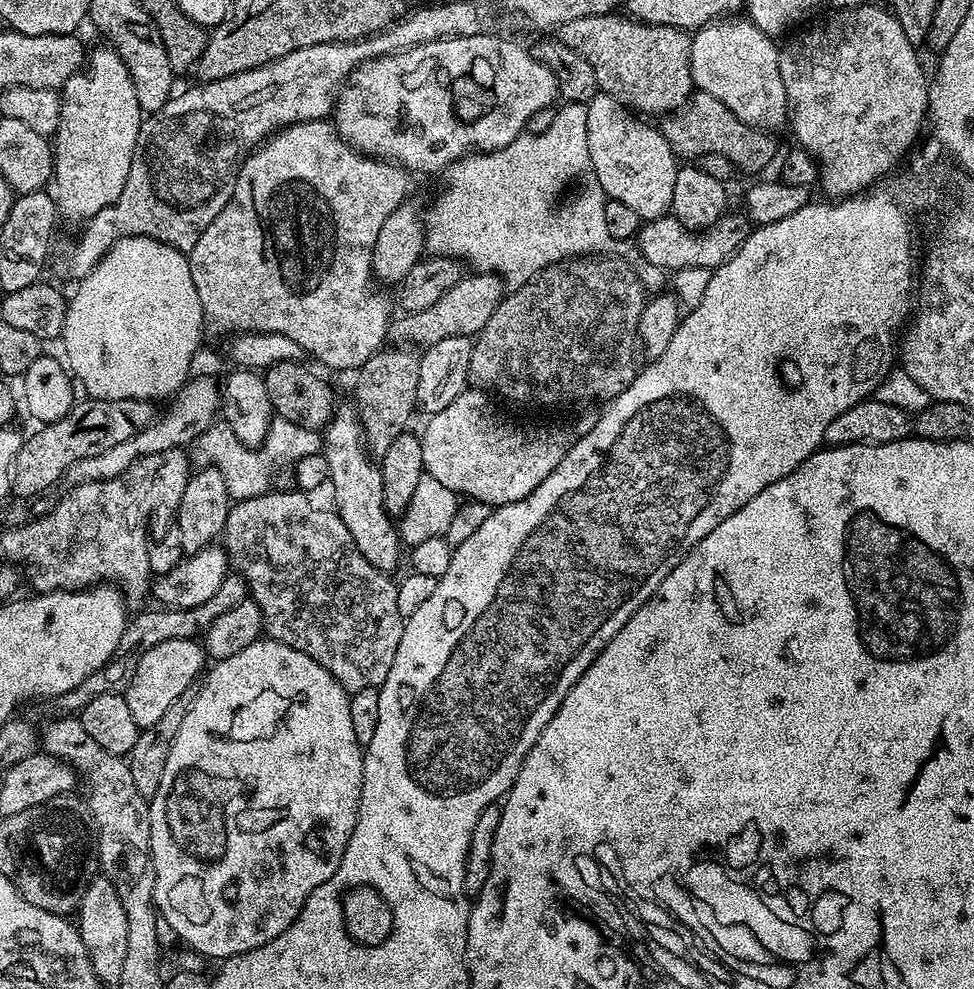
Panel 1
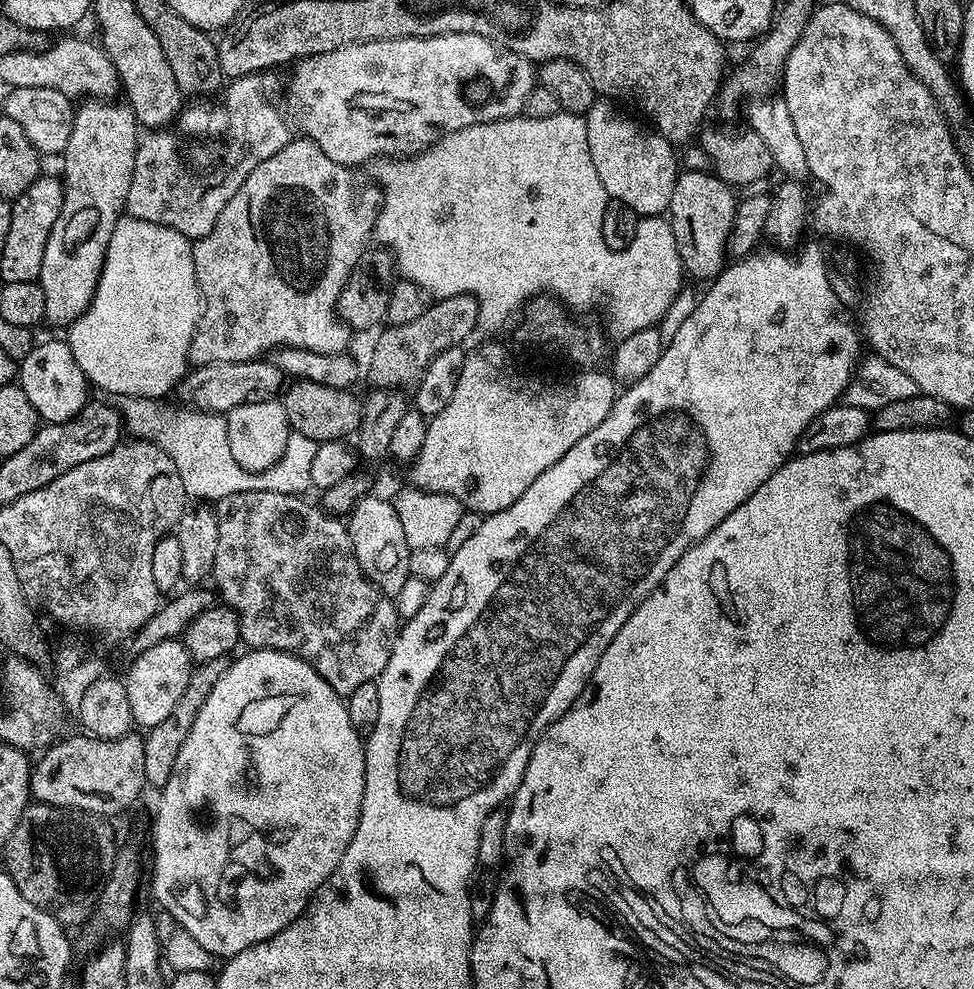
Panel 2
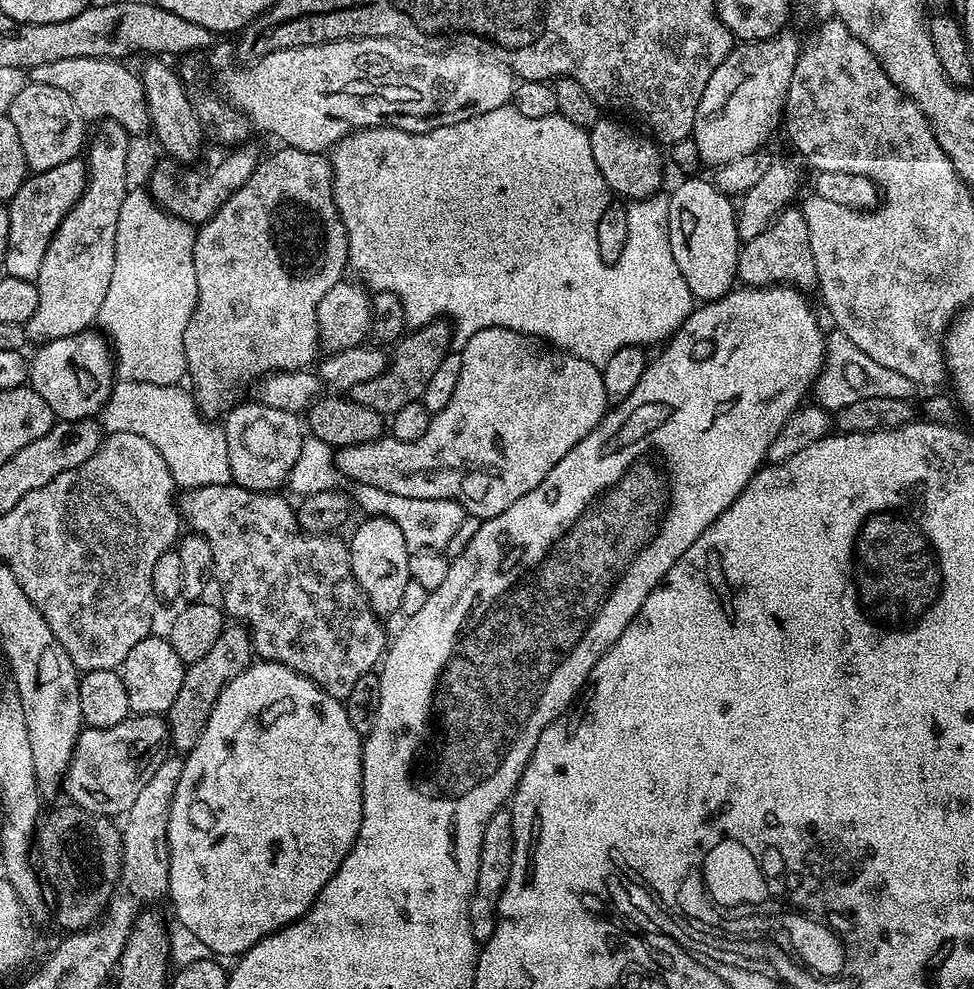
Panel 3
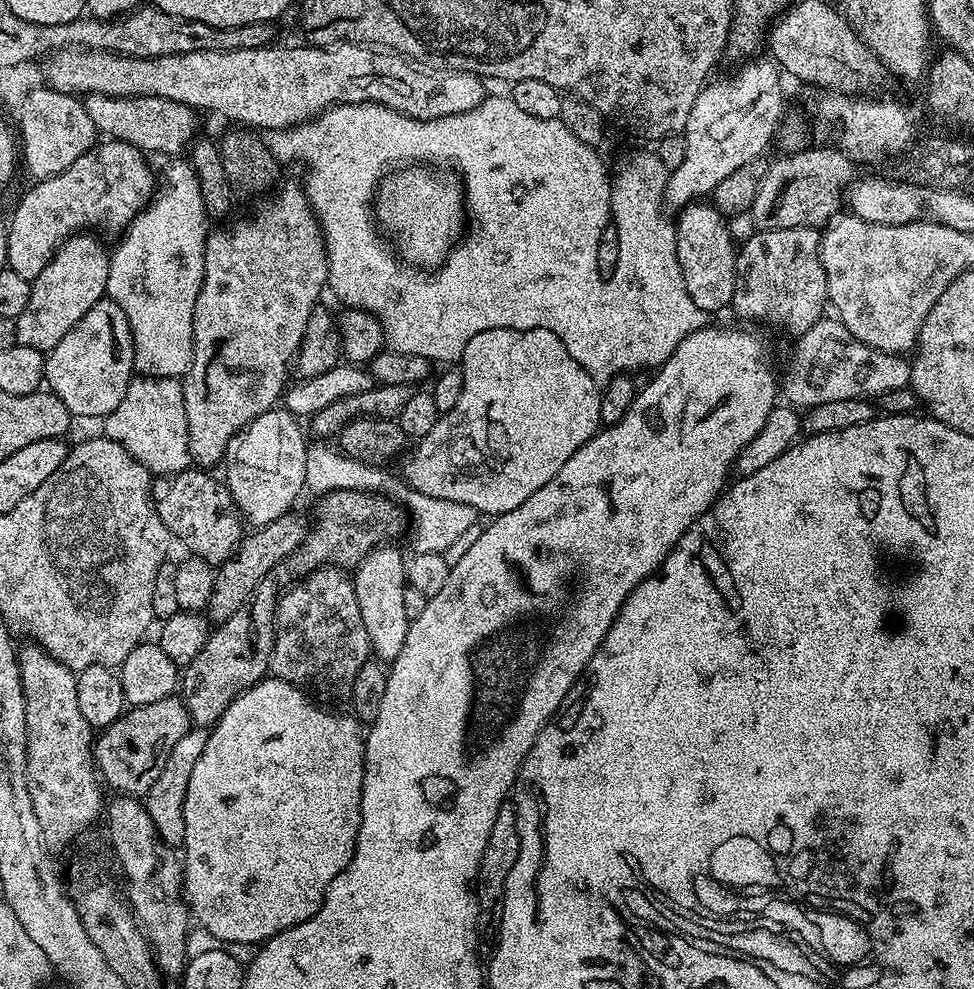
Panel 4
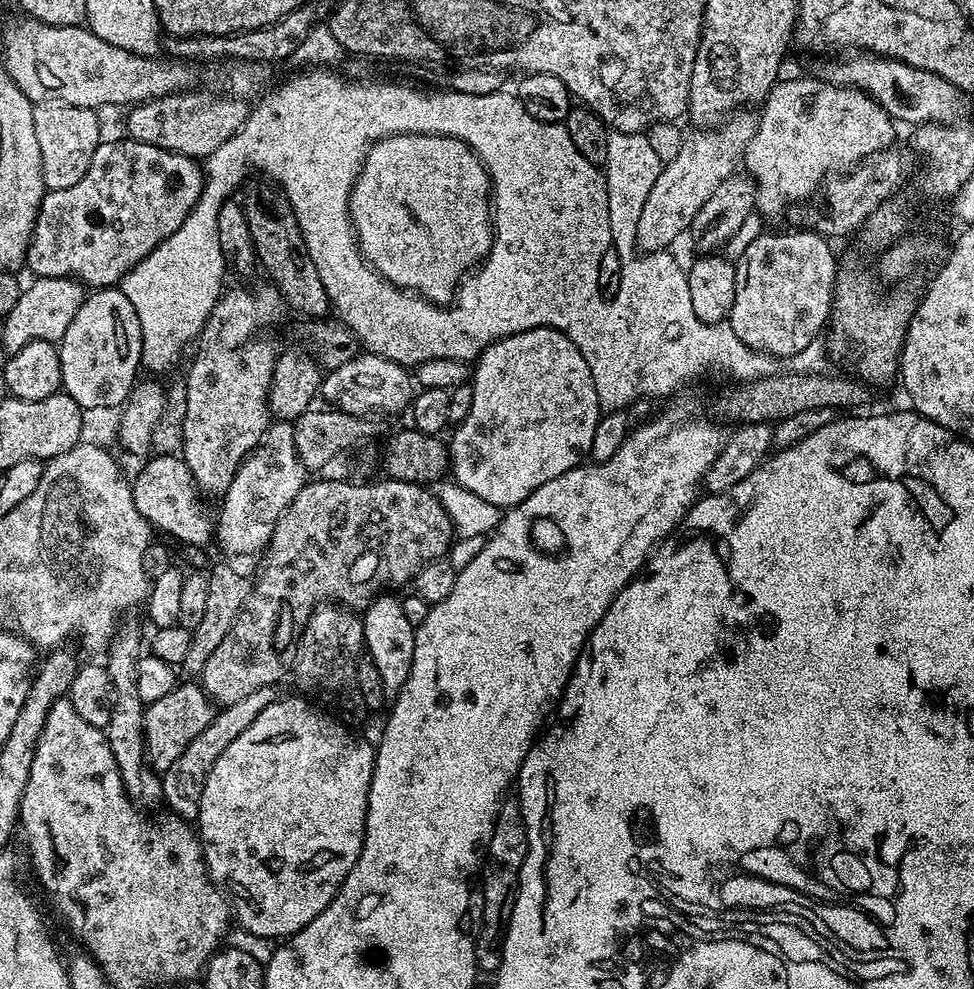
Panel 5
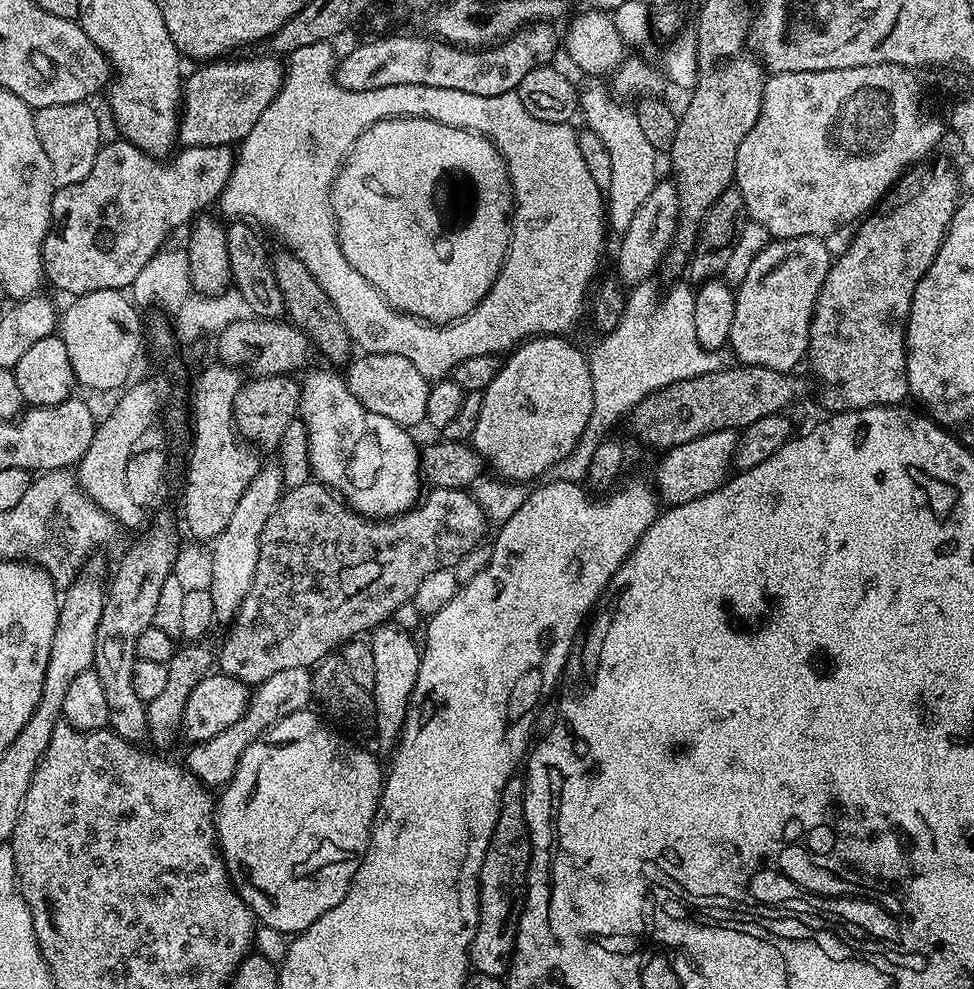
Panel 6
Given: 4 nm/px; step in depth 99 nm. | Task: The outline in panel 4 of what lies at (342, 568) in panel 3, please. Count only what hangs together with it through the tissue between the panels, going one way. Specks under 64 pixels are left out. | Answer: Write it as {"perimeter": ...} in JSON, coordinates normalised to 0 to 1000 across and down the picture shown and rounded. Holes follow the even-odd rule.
{"perimeter":[[[196,471],[177,480],[161,480],[156,487],[156,510],[174,539],[180,545],[182,542],[196,561],[225,572],[243,557],[253,534],[233,489],[229,484],[221,485],[214,477],[217,476]],[[334,572],[315,579],[311,586],[312,590],[302,592],[300,599],[294,600],[283,611],[281,627],[284,632],[292,631],[292,635],[282,636],[275,678],[282,687],[302,692],[309,698],[321,696],[337,704],[360,701],[368,677],[372,677],[372,673],[380,665],[382,650],[376,641],[376,633],[372,633],[372,617],[368,613],[358,579],[344,572]]]}

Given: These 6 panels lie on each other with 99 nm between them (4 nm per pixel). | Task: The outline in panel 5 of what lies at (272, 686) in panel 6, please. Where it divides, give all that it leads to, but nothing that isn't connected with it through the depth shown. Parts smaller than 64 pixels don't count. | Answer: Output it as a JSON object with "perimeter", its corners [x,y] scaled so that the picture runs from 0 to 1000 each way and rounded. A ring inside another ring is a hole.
{"perimeter":[[[276,694],[269,698],[261,698],[261,702],[253,702],[253,706],[248,706],[248,710],[240,710],[233,714],[227,715],[225,719],[219,723],[216,734],[211,734],[211,738],[207,738],[207,742],[203,742],[203,746],[199,746],[191,754],[191,758],[187,758],[187,762],[183,762],[183,766],[179,766],[179,770],[166,783],[166,809],[172,812],[180,824],[194,830],[200,830],[205,824],[205,804],[207,803],[207,795],[209,789],[214,786],[214,780],[220,775],[220,770],[224,770],[224,762],[228,762],[228,758],[232,758],[232,754],[236,754],[236,750],[240,750],[240,746],[244,746],[244,742],[248,742],[248,738],[253,738],[253,734],[257,734],[257,730],[261,730],[261,726],[265,724],[273,716],[285,707],[285,700],[282,695]]]}

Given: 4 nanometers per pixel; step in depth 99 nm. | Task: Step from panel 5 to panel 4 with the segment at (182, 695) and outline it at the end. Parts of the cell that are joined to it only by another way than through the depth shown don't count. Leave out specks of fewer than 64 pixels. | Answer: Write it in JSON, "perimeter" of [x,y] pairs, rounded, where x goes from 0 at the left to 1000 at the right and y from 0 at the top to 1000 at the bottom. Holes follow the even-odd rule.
{"perimeter":[[[184,703],[162,706],[150,714],[136,714],[122,728],[106,737],[97,748],[97,767],[100,782],[108,794],[116,797],[116,802],[147,806],[158,795],[158,787],[166,783],[175,758],[183,751],[183,746],[191,742],[195,735],[193,716]]]}

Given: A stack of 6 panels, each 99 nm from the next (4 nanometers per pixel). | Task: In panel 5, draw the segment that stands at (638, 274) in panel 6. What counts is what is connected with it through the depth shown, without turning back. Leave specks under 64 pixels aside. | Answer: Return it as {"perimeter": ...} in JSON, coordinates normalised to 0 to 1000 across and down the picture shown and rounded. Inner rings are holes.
{"perimeter":[[[764,111],[744,120],[738,127],[706,133],[700,152],[692,164],[681,167],[671,188],[667,189],[659,217],[656,219],[654,245],[662,256],[689,252],[690,246],[710,230],[725,200],[761,169],[766,148],[776,134],[777,118]]]}

